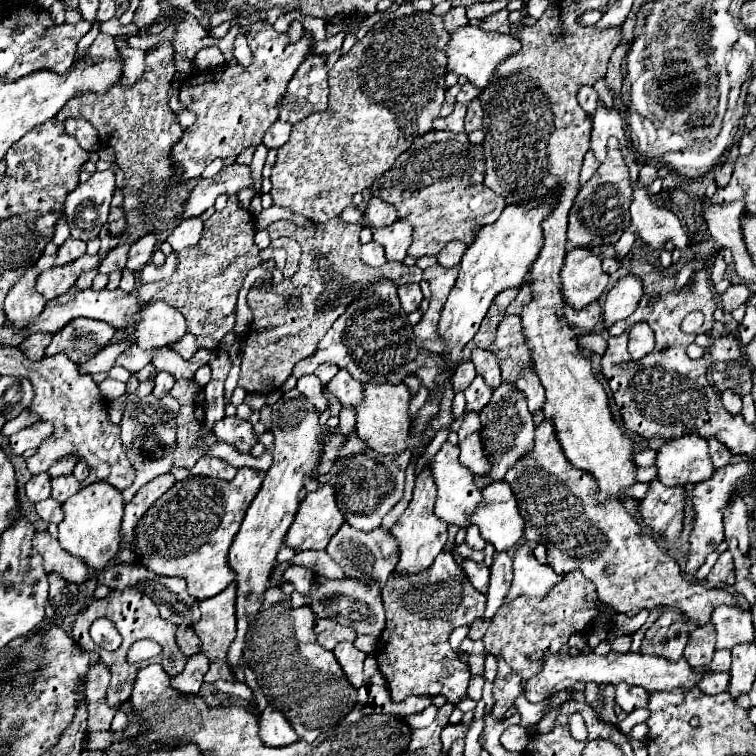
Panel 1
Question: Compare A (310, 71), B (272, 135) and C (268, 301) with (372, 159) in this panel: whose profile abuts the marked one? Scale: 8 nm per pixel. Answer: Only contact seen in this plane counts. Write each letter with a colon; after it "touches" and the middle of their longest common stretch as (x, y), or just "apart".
A: touches (327, 103)
B: touches (287, 139)
C: touches (329, 219)

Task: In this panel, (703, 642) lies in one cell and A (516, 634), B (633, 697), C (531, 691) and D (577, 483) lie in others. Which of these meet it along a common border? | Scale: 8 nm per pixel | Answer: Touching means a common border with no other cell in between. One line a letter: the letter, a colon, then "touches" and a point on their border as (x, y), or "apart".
A: apart
B: apart
C: touches (689, 664)
D: touches (703, 625)

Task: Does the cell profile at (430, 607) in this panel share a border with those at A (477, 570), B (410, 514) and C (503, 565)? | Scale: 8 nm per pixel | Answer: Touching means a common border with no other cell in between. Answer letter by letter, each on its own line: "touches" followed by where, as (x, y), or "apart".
A: touches (471, 581)
B: touches (422, 570)
C: touches (485, 605)

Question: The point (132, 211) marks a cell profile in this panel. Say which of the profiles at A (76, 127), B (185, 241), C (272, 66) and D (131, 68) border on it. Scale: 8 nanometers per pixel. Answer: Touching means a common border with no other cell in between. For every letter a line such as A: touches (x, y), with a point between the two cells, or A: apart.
A: touches (89, 122)
B: touches (172, 230)
C: touches (174, 165)
D: touches (139, 79)

